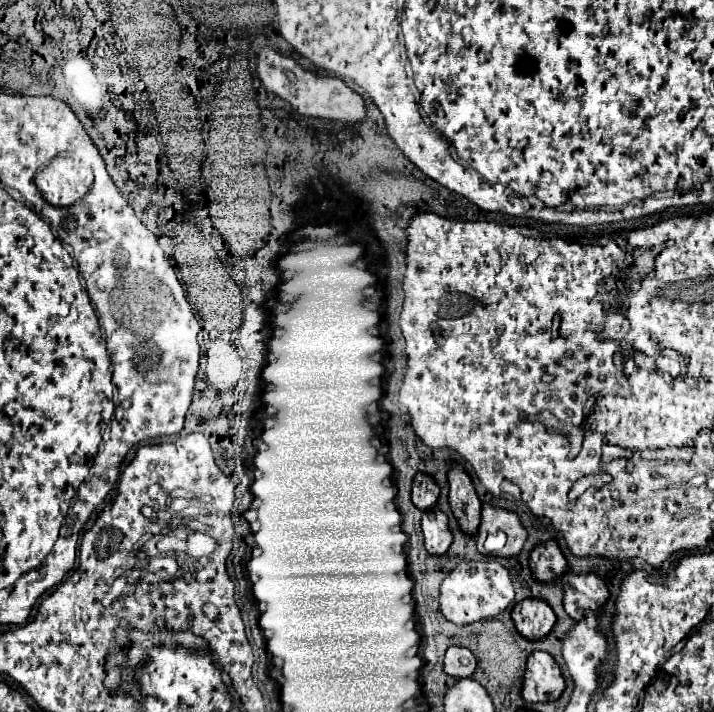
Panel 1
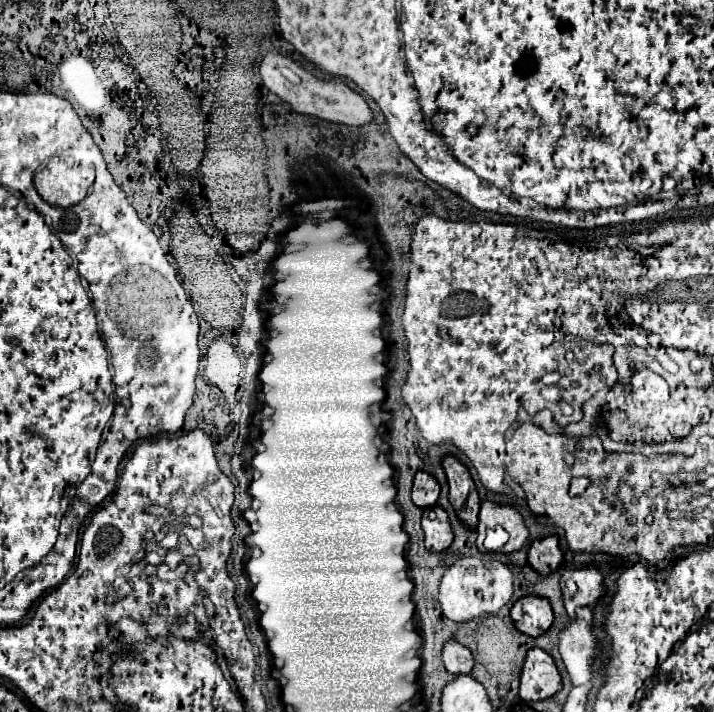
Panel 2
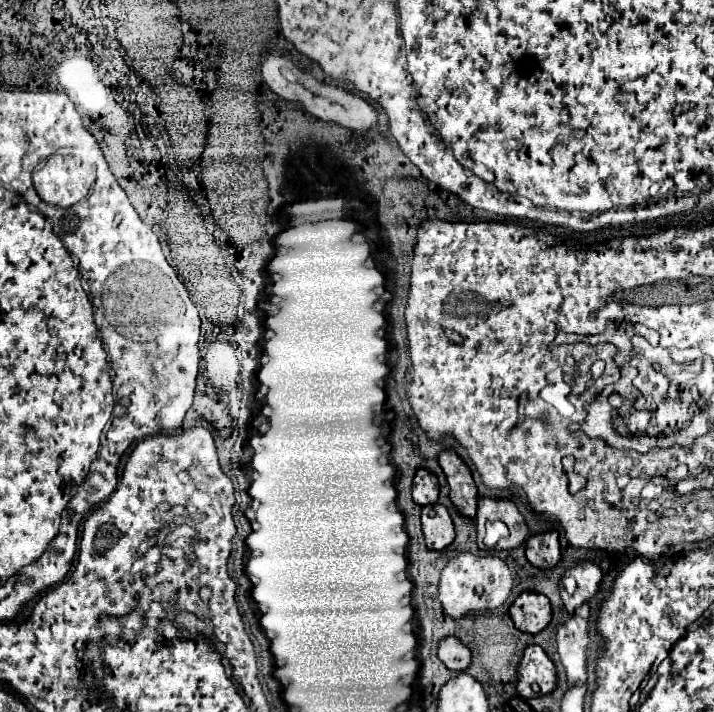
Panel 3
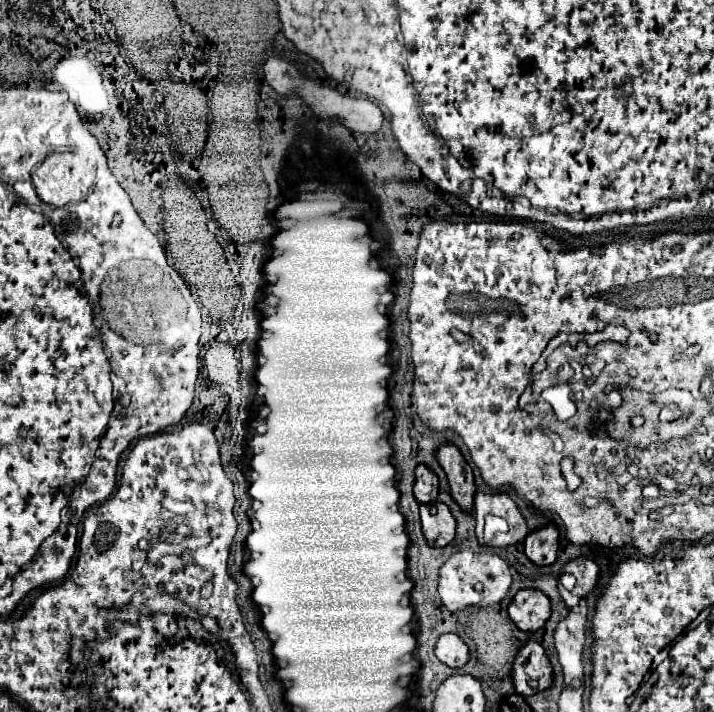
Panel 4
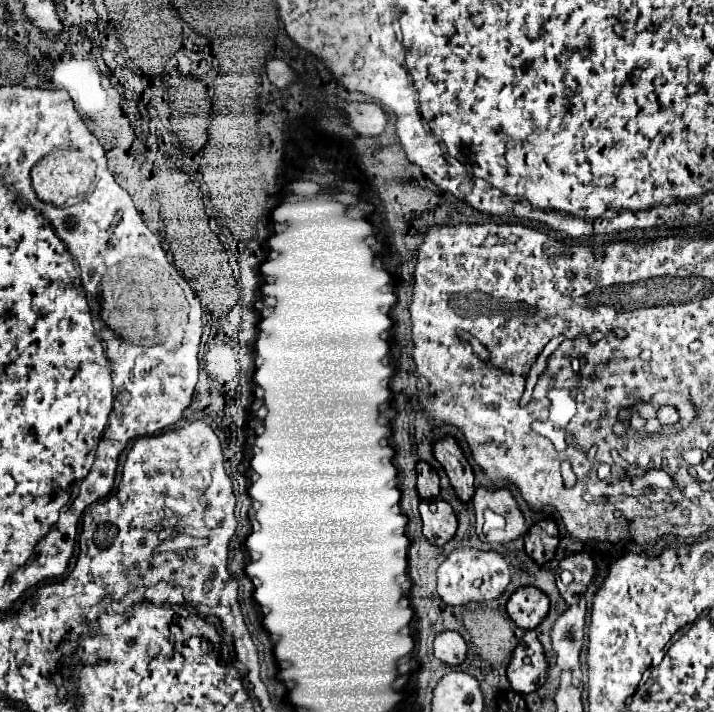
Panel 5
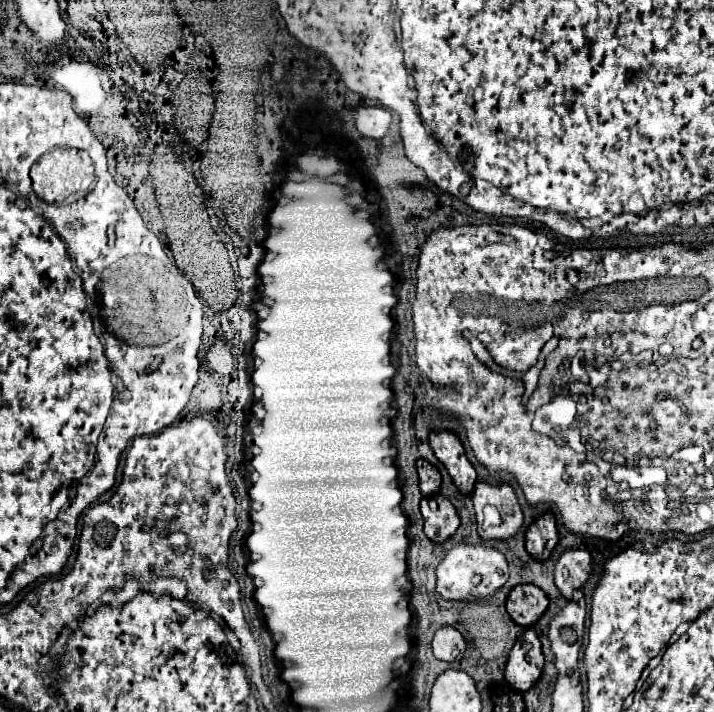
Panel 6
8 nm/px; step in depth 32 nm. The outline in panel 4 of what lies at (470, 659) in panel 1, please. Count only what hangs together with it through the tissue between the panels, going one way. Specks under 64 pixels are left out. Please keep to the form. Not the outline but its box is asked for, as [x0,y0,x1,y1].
[436,632,468,668]

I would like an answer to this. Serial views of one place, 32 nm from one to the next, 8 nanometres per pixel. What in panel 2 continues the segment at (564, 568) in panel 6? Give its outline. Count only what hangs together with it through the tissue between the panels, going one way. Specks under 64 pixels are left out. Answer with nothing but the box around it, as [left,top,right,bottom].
[562,566,604,618]

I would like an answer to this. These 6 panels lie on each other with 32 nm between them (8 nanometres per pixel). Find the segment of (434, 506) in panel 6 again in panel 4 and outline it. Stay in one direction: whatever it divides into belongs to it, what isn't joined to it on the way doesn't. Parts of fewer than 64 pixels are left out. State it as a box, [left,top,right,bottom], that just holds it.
[420,500,456,546]

